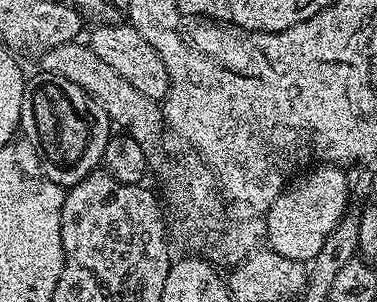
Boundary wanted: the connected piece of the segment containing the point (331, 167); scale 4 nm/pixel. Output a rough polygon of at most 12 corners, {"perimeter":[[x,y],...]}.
{"perimeter":[[343,168],[295,178],[265,212],[269,248],[309,262],[347,212]]}

